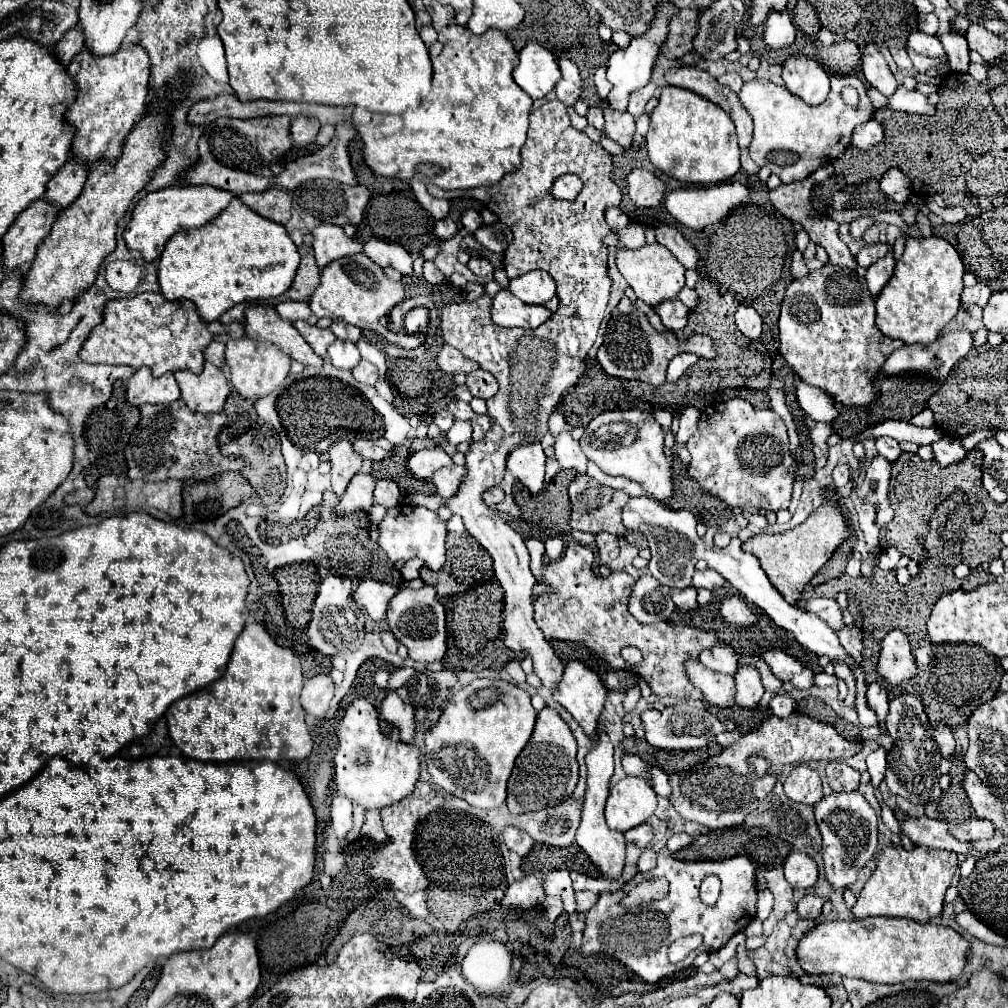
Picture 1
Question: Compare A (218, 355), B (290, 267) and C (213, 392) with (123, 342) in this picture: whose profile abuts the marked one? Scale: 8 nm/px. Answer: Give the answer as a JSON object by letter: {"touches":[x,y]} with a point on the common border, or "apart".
{"A":{"touches":[204,351]},"B":{"touches":[188,300]},"C":{"touches":[191,370]}}

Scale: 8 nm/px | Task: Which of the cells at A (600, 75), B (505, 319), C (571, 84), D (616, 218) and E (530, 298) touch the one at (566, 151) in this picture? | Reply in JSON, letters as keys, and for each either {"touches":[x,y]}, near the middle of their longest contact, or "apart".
{"A":"apart","B":{"touches":[543,322]},"C":{"touches":[562,102]},"D":{"touches":[606,219]},"E":{"touches":[542,270]}}

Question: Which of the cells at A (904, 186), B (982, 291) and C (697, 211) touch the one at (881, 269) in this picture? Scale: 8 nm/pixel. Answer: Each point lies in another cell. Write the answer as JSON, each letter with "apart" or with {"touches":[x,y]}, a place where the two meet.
{"A":"apart","B":"apart","C":"apart"}

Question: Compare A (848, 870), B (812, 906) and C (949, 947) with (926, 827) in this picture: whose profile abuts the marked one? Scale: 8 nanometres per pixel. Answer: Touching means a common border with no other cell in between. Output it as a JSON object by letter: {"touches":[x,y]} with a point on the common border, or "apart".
{"A":"apart","B":"apart","C":"apart"}

